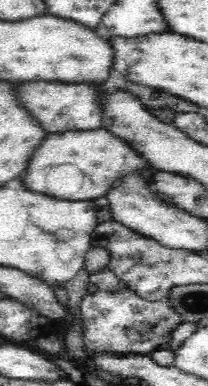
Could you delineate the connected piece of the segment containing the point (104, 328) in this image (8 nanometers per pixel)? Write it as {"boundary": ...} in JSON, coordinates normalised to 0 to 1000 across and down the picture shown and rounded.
{"boundary":[[[591,736],[572,751],[471,751],[413,762],[375,785],[375,824],[389,826],[413,909],[519,909],[606,922],[615,915],[731,917],[755,904],[803,899],[827,858],[894,834],[875,813],[846,808],[813,759],[721,785],[663,754]]]}

